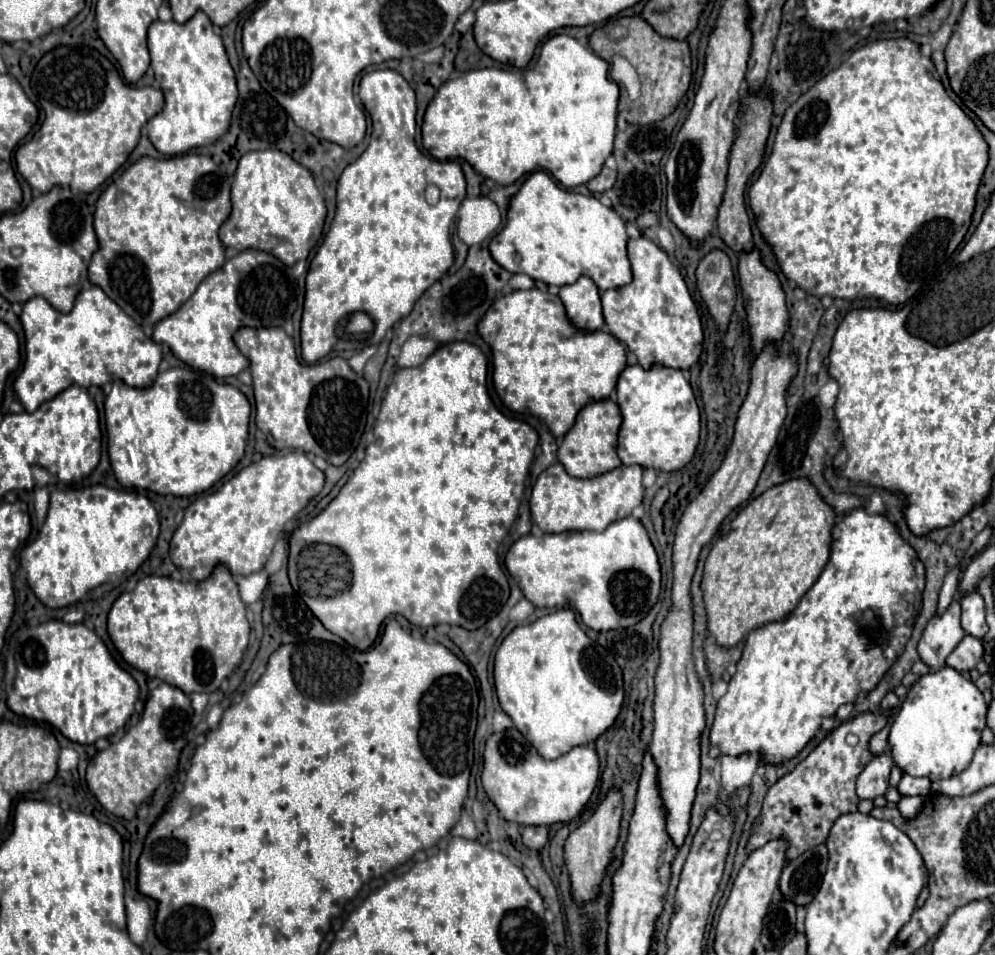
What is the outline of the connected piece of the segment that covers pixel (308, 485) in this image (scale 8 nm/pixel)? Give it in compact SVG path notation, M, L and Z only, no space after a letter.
M292 451L284 457L276 457L276 455L262 457L260 461L240 469L220 489L196 497L196 501L192 501L184 509L184 519L174 531L170 541L170 559L176 567L186 569L190 577L196 581L206 579L218 563L226 565L234 575L256 573L264 569L272 553L272 547L276 543L276 537L280 529L286 525L286 521L296 517L308 505L308 501L314 495L318 495L318 491L322 491L322 487L324 487L324 473L312 465L306 453Z

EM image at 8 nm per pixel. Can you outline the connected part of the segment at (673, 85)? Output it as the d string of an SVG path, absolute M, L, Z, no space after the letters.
M616 17L602 27L596 27L590 35L590 49L602 57L604 61L610 61L612 55L626 57L638 71L640 83L642 83L642 95L640 99L632 101L628 99L626 89L620 89L620 103L618 113L634 125L648 125L662 121L668 117L684 93L688 91L690 79L692 79L692 61L690 61L690 49L686 41L668 39L658 35L642 17Z

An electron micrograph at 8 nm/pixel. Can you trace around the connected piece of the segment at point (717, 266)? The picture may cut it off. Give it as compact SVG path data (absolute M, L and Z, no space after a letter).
M712 251L706 255L696 271L698 291L708 305L708 311L720 333L726 333L730 315L736 303L736 285L730 259L724 251Z

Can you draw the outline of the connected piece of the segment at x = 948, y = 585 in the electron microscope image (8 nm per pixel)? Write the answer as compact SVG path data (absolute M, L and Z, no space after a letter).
M954 567L948 575L946 575L946 579L944 579L944 585L942 585L942 591L940 591L940 599L938 599L938 615L942 615L946 609L948 609L948 605L952 603L952 599L954 599L954 593L956 593L956 587L958 587L960 576L960 569L958 567Z

